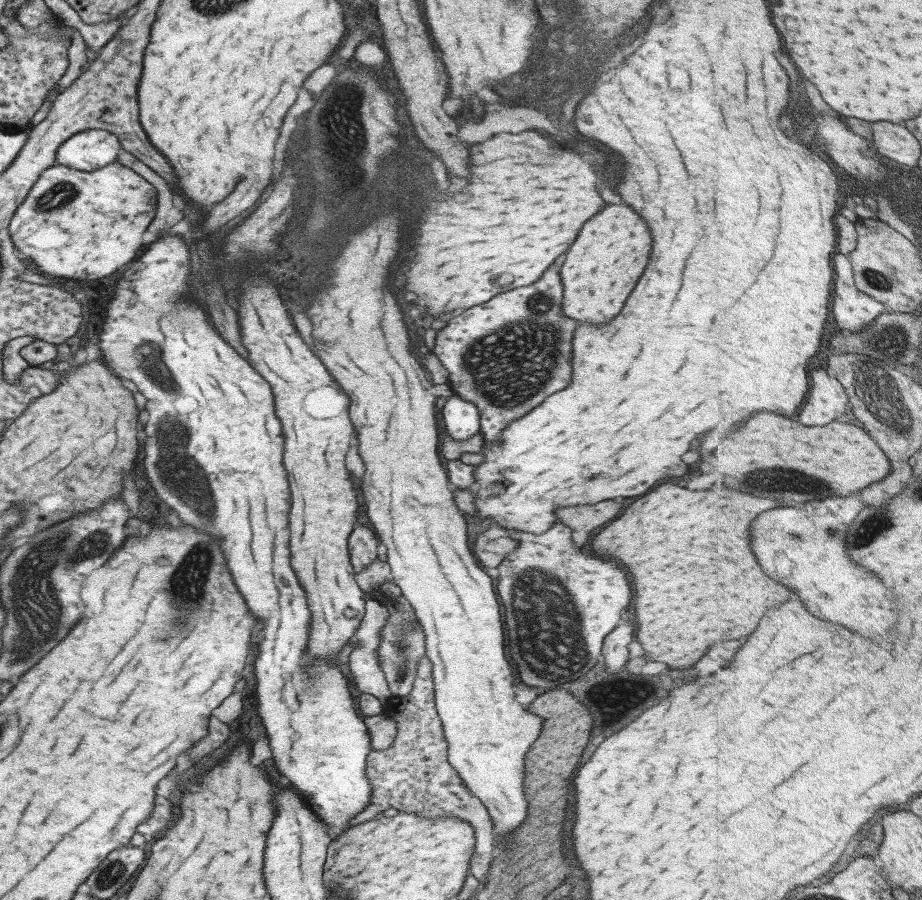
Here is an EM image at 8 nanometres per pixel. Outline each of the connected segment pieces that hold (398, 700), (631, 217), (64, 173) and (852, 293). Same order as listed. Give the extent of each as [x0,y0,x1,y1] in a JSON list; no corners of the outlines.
[[346,655,493,884],[561,206,651,324],[8,161,156,280],[832,253,888,332]]

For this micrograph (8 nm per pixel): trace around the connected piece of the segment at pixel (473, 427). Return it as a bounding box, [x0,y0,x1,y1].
[441,394,480,441]

